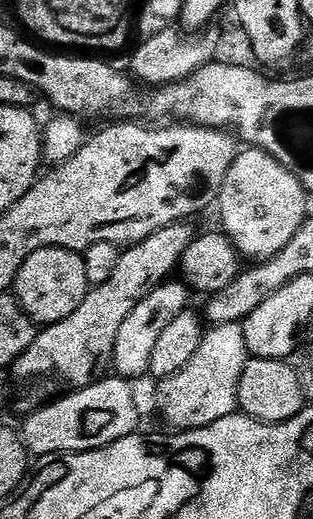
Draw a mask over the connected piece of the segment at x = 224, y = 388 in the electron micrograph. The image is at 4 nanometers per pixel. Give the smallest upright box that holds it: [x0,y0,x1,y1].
[158,324,248,430]

